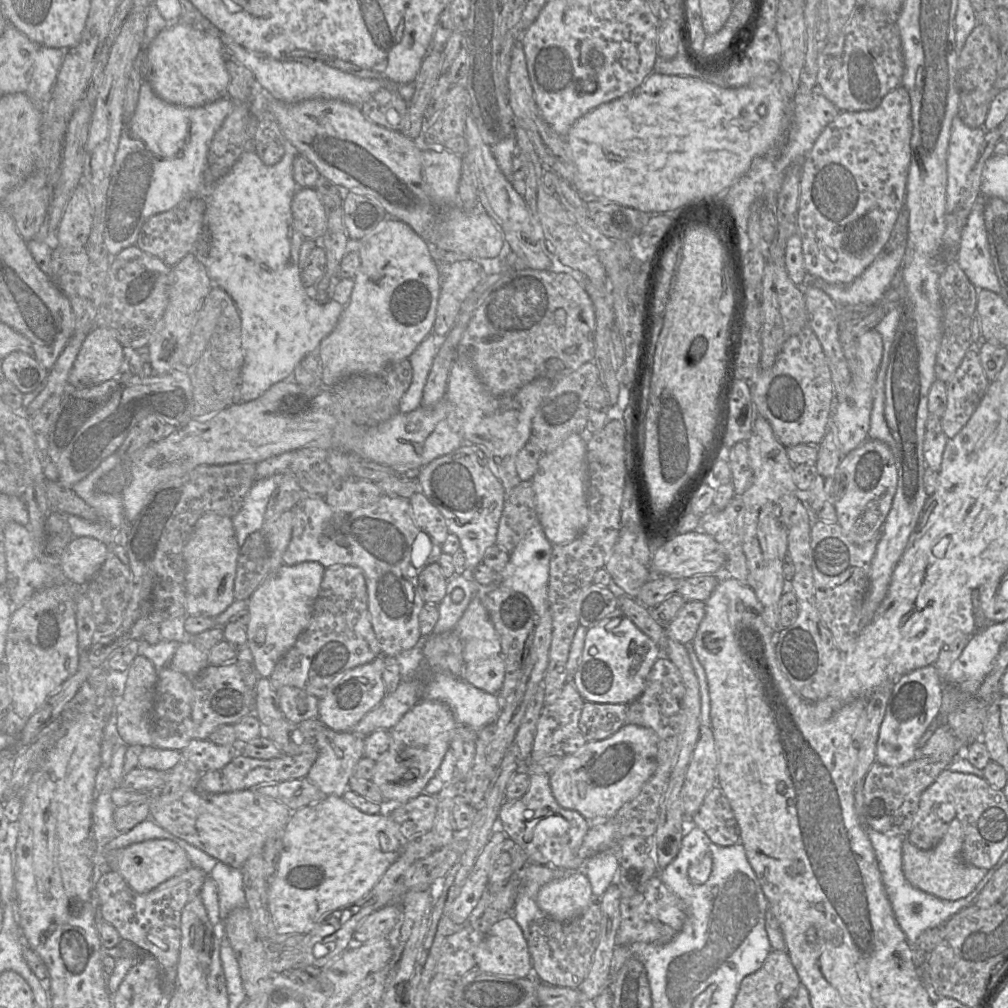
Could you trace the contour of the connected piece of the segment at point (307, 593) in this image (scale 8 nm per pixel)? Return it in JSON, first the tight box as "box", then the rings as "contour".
{"box":[247,561,325,677],"contour":[[[316,561],[282,564],[267,575],[248,599],[247,646],[260,677],[270,677],[278,661],[309,626],[325,569]]]}

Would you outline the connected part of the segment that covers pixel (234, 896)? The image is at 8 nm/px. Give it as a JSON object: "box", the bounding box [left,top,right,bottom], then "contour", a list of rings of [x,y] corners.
{"box":[200,861,247,926],"contour":[[[218,861],[205,879],[200,897],[213,926],[235,908],[247,907],[242,870]]]}

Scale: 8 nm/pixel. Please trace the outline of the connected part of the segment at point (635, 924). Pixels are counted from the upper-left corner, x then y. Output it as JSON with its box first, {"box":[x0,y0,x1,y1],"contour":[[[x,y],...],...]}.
{"box":[615,874,686,946],"contour":[[[657,874],[648,880],[643,892],[631,898],[621,897],[620,916],[615,945],[630,946],[635,942],[666,944],[681,931],[686,911],[681,899],[663,884]]]}

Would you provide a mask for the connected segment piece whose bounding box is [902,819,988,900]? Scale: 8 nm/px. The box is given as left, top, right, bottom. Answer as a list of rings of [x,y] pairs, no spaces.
[[[954,819],[941,841],[931,850],[921,850],[907,837],[902,844],[902,869],[906,880],[915,888],[944,900],[959,900],[968,896],[988,870],[965,863],[961,858],[963,830]]]

